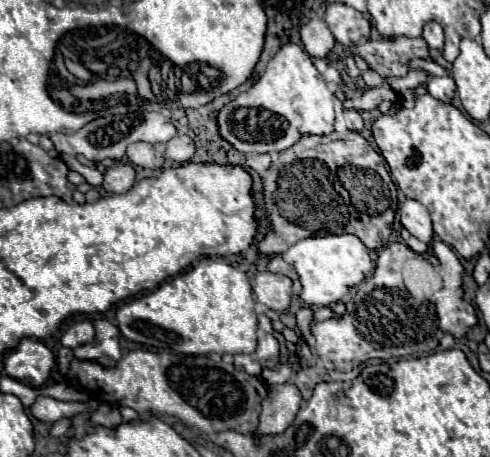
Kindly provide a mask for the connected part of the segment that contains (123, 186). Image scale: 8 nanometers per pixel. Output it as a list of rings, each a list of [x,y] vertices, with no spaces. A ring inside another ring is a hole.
[[[115,164],[105,172],[103,190],[111,194],[125,194],[135,184],[135,170],[131,164]]]

